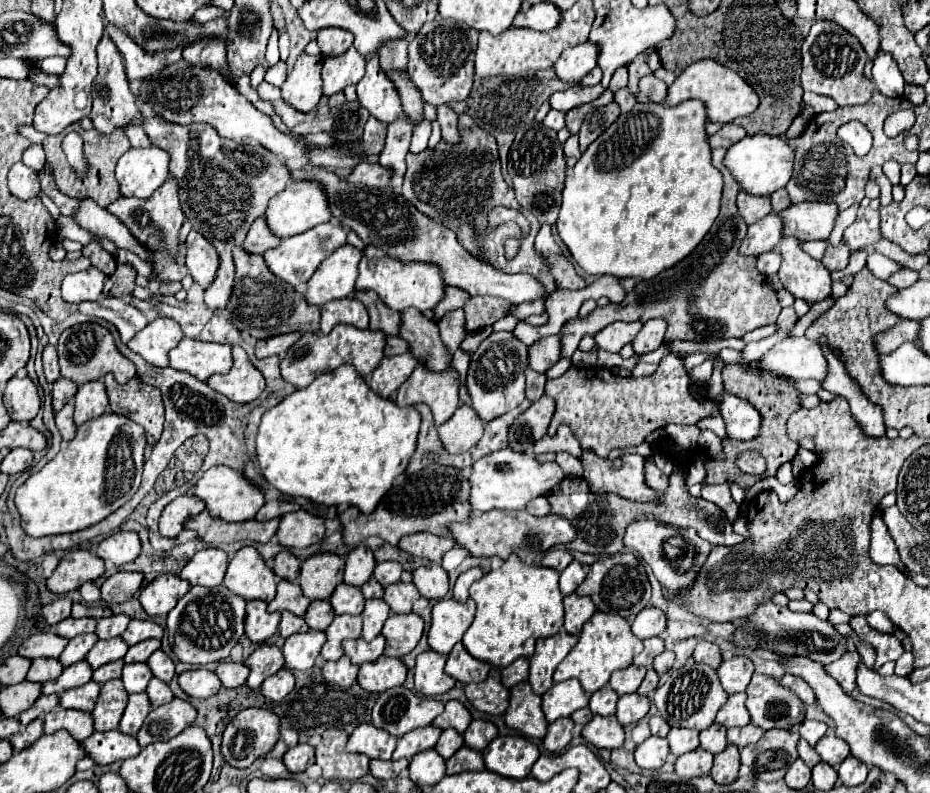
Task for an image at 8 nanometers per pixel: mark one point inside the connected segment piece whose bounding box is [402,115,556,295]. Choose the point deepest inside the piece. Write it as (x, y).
(457, 185)

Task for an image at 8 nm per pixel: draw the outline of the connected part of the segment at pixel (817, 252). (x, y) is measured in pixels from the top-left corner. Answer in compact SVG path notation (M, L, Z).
M806 241L802 243L802 249L814 257L814 259L820 259L824 255L824 249L826 249L826 241Z

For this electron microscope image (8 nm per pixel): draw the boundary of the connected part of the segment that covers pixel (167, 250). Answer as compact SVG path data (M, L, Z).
M170 177L158 191L154 191L152 197L148 199L138 199L138 197L122 197L122 199L116 199L112 205L108 205L108 211L112 215L116 215L126 227L128 231L132 233L134 239L138 239L142 245L150 247L150 251L154 253L152 257L152 277L148 281L180 281L188 269L182 261L182 257L178 255L178 231L182 227L182 221L184 221L184 213L180 209L180 203L178 203L178 185L174 181L174 177Z

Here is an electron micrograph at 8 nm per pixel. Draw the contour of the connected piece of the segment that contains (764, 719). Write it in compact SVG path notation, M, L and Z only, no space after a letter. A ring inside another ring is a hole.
M754 673L746 689L746 709L754 725L768 729L790 729L804 721L804 703L796 693L768 675Z

